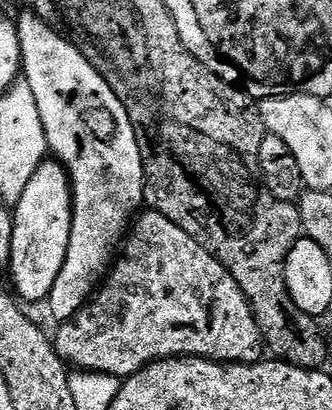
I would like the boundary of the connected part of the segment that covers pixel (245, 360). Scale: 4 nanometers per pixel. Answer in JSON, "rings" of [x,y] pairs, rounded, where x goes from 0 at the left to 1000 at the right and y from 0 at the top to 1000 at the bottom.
{"rings":[[[428,517],[398,541],[370,615],[289,722],[229,773],[181,795],[172,822],[166,812],[187,876],[211,893],[232,890],[220,895],[235,902],[319,910],[355,924],[386,924],[461,880],[509,871],[608,871],[684,890],[756,890],[789,878],[804,851],[798,824],[711,680],[551,554],[515,544],[488,520],[449,517]]]}

